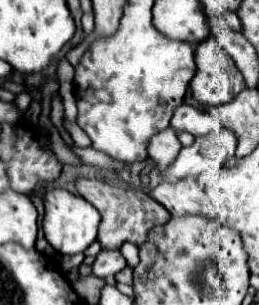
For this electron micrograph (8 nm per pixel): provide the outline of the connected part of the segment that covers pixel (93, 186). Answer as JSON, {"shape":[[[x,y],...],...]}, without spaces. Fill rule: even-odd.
{"shape":[[[81,178],[81,180],[77,180],[77,190],[101,214],[97,240],[99,240],[103,250],[119,250],[123,246],[123,242],[133,242],[133,244],[139,246],[139,244],[145,242],[145,238],[147,238],[147,234],[153,226],[165,224],[171,218],[169,212],[165,212],[165,208],[161,208],[161,204],[157,204],[157,200],[153,200],[149,194],[109,186],[103,180]]]}

